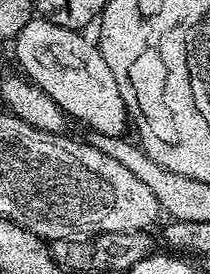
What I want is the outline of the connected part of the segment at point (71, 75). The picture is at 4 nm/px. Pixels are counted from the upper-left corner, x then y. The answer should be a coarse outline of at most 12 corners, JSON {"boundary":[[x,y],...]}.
{"boundary":[[43,62],[62,111],[101,136],[131,113],[107,62]]}

